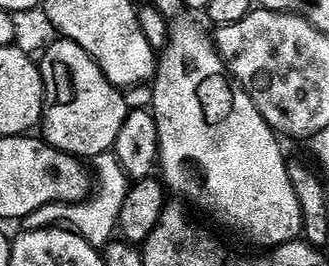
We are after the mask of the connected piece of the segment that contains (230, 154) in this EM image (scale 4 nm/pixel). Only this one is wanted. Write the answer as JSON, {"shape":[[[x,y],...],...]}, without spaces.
{"shape":[[[179,19],[170,24],[169,38],[167,46],[163,48],[157,59],[155,68],[155,78],[153,88],[155,87],[155,96],[152,97],[150,106],[153,108],[153,114],[157,121],[157,133],[159,134],[159,157],[158,166],[163,167],[162,182],[166,190],[172,196],[180,195],[183,199],[188,199],[195,207],[200,207],[203,211],[208,211],[213,218],[219,223],[224,223],[231,231],[236,231],[239,235],[244,235],[251,243],[256,243],[259,249],[270,249],[279,247],[283,243],[296,242],[303,234],[303,214],[301,205],[297,201],[297,193],[293,193],[293,185],[289,181],[289,159],[283,156],[283,147],[280,136],[271,130],[265,119],[257,111],[256,105],[247,96],[242,87],[237,85],[235,79],[229,74],[226,64],[224,63],[219,52],[216,51],[212,36],[203,32],[195,23],[190,23],[187,19]]]}

